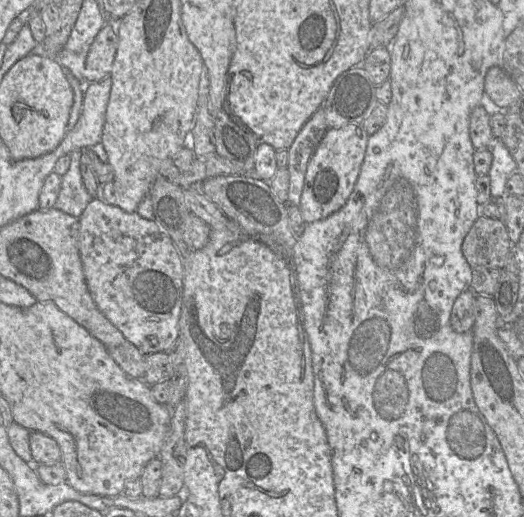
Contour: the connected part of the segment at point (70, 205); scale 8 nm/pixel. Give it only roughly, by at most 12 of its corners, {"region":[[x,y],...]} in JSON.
{"region":[[84,150],[70,154],[54,208],[79,218],[93,197],[80,171]]}

